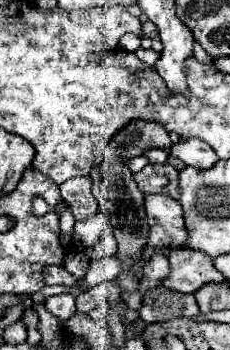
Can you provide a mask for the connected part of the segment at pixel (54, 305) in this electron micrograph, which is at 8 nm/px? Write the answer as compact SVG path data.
M61 293L55 297L49 297L45 301L45 309L53 313L57 319L67 321L71 315L75 315L75 297L71 293Z

